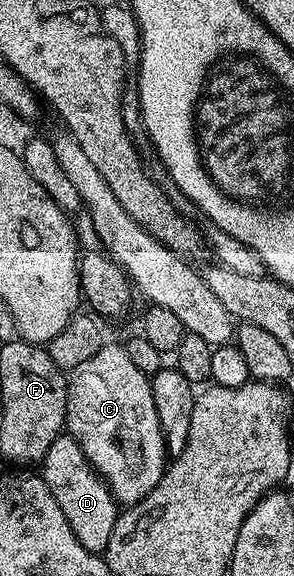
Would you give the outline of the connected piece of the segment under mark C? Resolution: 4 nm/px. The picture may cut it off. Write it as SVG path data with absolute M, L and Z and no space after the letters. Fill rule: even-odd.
M105 344L90 360L78 364L78 368L67 375L68 411L64 417L67 433L72 435L90 460L90 464L104 479L117 503L140 502L158 484L166 469L164 433L158 420L158 408L154 408L154 392L149 375L135 366L134 360L126 356L123 345Z

